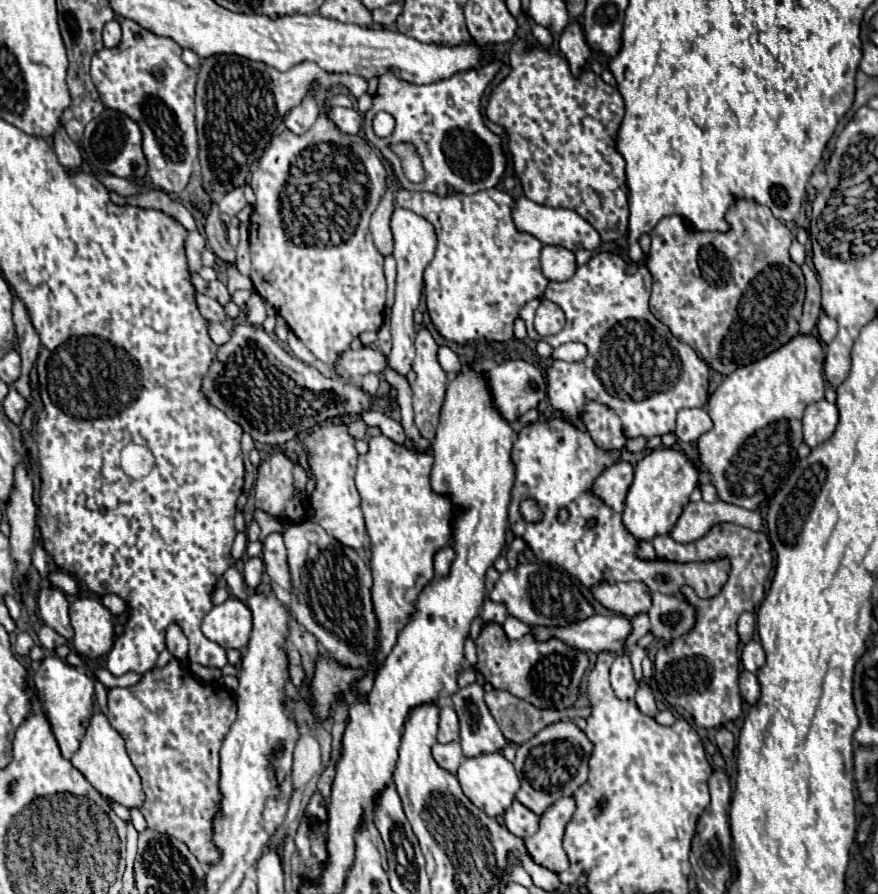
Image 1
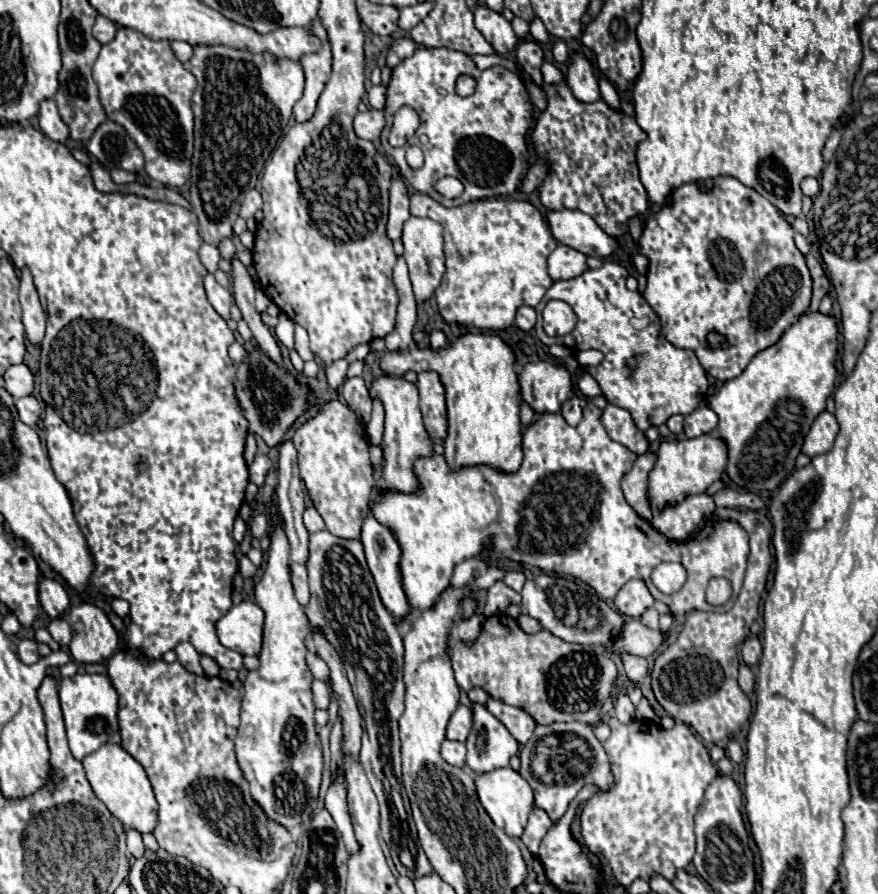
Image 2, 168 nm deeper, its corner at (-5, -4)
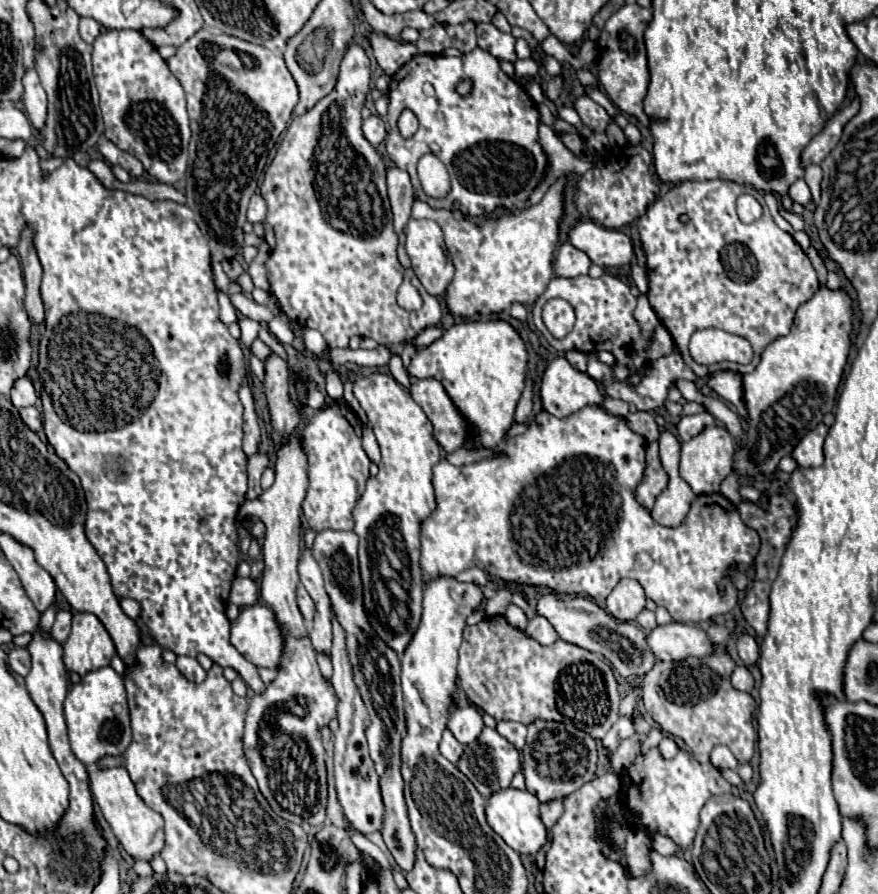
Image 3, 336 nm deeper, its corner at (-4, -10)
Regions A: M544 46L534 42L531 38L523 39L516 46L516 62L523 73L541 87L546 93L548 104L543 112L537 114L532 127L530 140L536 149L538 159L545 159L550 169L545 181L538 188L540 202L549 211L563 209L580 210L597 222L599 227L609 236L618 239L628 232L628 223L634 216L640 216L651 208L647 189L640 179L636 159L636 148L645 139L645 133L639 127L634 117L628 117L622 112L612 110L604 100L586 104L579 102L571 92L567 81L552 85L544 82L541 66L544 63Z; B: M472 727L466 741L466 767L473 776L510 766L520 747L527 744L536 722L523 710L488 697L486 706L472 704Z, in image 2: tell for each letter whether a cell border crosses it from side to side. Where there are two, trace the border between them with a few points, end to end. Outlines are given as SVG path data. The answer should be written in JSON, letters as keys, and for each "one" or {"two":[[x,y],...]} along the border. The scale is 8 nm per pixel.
{"A":"one","B":{"two":[[486,706],[486,709],[521,745]]}}

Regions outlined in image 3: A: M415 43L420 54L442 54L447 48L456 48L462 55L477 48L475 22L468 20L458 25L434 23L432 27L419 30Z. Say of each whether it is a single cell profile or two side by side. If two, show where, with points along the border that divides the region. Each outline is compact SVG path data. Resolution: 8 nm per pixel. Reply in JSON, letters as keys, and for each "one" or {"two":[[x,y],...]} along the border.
{"A":"one"}

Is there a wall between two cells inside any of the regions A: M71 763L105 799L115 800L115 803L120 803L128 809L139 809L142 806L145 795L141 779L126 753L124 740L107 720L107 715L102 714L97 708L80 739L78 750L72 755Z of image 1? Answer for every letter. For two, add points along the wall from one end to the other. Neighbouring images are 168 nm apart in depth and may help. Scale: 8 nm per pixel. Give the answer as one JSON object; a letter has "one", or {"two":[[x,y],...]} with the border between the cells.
{"A":"one"}

